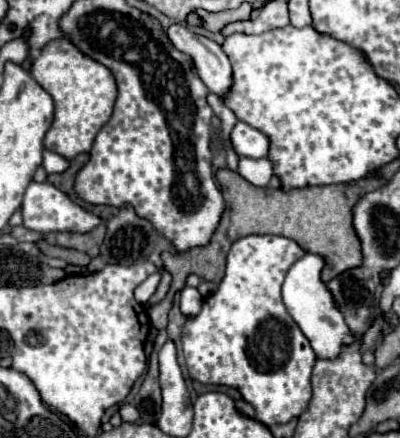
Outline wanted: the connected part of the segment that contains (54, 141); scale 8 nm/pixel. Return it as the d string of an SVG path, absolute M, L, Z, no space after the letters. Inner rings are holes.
M59 38L41 50L41 56L31 66L31 76L51 94L55 102L55 120L45 134L45 148L71 160L77 154L89 152L95 134L111 118L117 100L117 82L113 72L101 62L83 54L69 38Z

